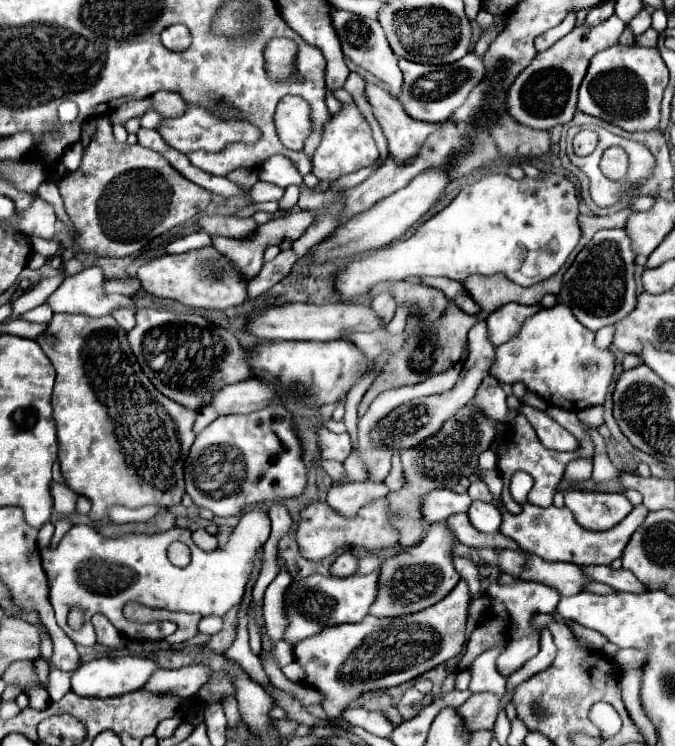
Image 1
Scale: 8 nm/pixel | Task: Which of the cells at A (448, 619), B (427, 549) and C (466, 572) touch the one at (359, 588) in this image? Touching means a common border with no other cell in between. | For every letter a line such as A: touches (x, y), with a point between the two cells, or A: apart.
A: touches (330, 627)
B: touches (375, 593)
C: apart

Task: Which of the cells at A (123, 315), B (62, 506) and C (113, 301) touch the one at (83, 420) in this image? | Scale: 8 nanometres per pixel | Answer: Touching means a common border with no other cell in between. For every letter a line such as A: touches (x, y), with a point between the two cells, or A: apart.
A: touches (117, 323)
B: touches (71, 489)
C: touches (82, 313)

